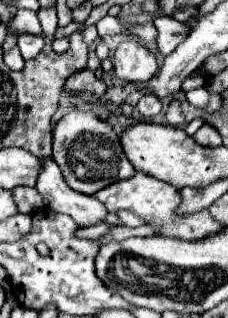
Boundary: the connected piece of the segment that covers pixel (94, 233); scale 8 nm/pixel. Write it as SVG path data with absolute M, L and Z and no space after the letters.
M96 225L96 227L88 227L88 229L78 229L76 237L80 237L80 239L100 239L108 229L110 229L110 225Z

